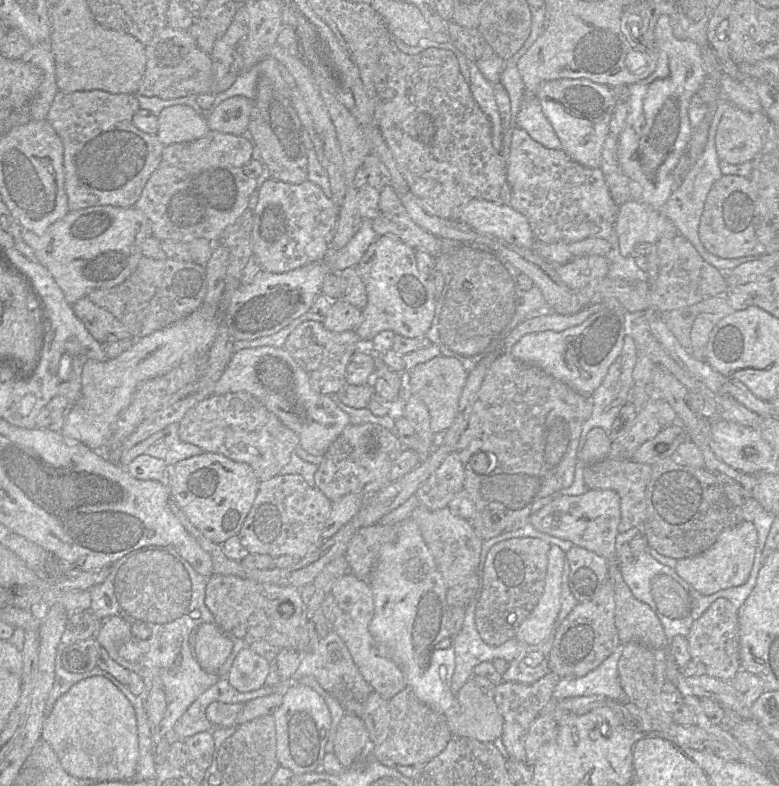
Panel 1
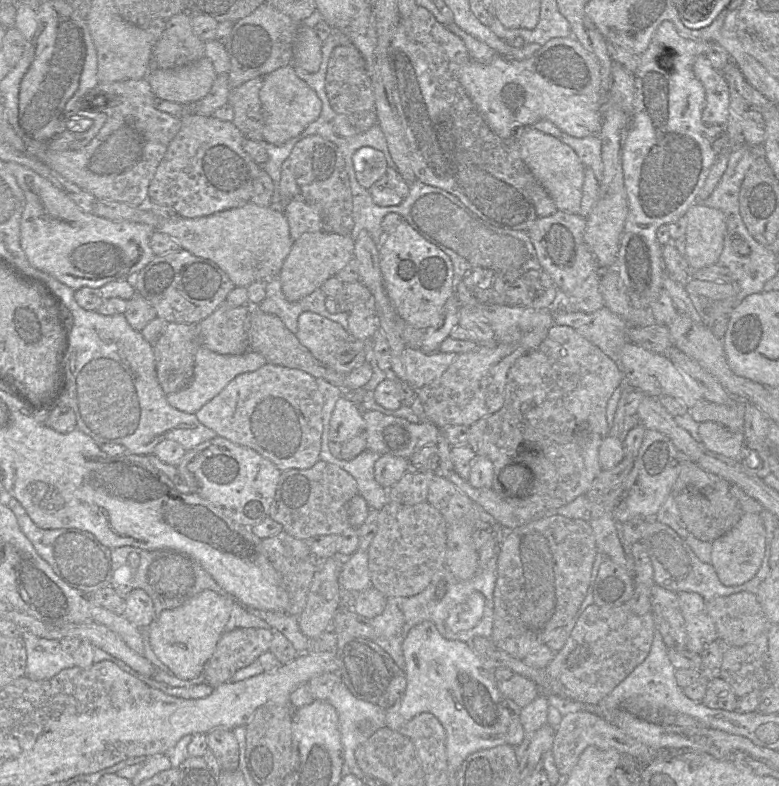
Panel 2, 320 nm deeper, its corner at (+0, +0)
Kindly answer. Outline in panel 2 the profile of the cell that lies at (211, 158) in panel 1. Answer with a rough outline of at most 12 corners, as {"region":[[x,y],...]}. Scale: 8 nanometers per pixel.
{"region":[[187,112],[148,201],[199,218],[250,201],[262,169],[232,121]]}

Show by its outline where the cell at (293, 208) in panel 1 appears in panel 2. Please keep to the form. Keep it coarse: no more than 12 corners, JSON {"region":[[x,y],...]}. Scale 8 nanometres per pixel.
{"region":[[291,199],[283,210],[291,238],[323,231],[320,207]]}

